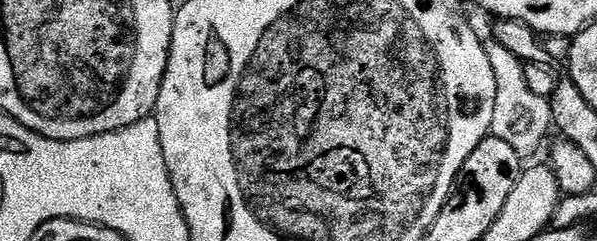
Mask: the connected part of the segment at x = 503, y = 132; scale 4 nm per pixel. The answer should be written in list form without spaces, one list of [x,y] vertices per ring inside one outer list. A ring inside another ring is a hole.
[[[494,38],[484,39],[483,44],[496,82],[495,111],[490,133],[496,138],[506,140],[519,155],[533,154],[540,148],[548,130],[550,132],[552,129],[551,103],[548,99],[530,92],[524,65],[507,48]]]

